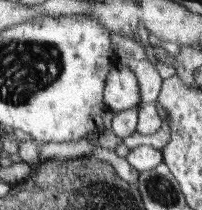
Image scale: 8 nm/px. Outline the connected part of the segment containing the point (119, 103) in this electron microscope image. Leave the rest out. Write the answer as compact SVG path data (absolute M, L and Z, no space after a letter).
M118 61L110 66L103 90L103 100L113 112L140 106L138 81L130 67Z

